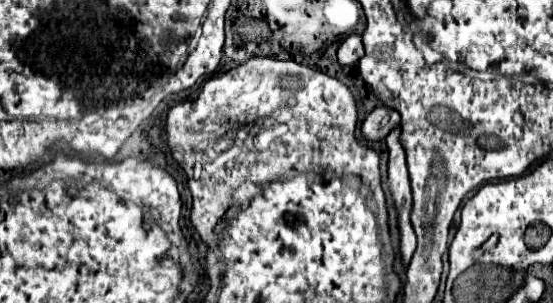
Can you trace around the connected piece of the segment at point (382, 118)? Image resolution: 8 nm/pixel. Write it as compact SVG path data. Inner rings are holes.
M375 107L365 123L361 125L361 131L363 131L363 137L369 139L369 141L381 141L387 137L387 133L399 125L399 113L393 111L391 107Z

